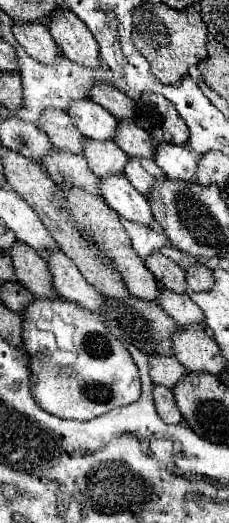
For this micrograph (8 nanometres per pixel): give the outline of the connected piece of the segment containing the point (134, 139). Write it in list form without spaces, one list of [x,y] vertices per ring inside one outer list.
[[[134,120],[132,122],[118,122],[114,140],[130,158],[134,158],[134,156],[152,158],[154,156],[152,136],[146,130],[142,130]]]

